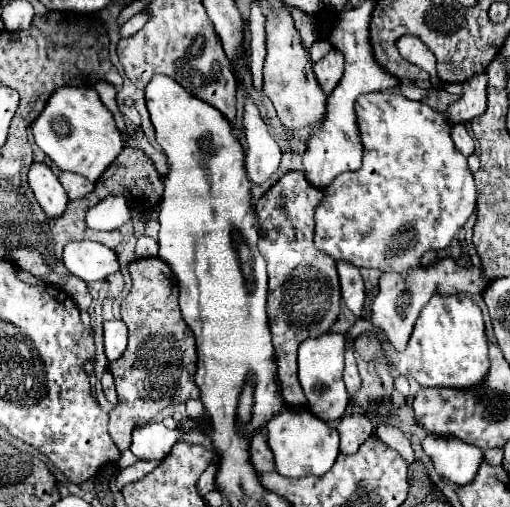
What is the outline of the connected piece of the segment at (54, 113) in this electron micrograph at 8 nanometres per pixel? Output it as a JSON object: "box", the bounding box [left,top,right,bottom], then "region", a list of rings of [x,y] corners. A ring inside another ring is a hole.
{"box":[32,87,122,183],"region":[[[60,87],[56,89],[40,117],[32,125],[36,145],[62,169],[84,175],[96,183],[100,175],[122,151],[122,135],[112,119],[112,113],[100,101],[92,87]]]}

